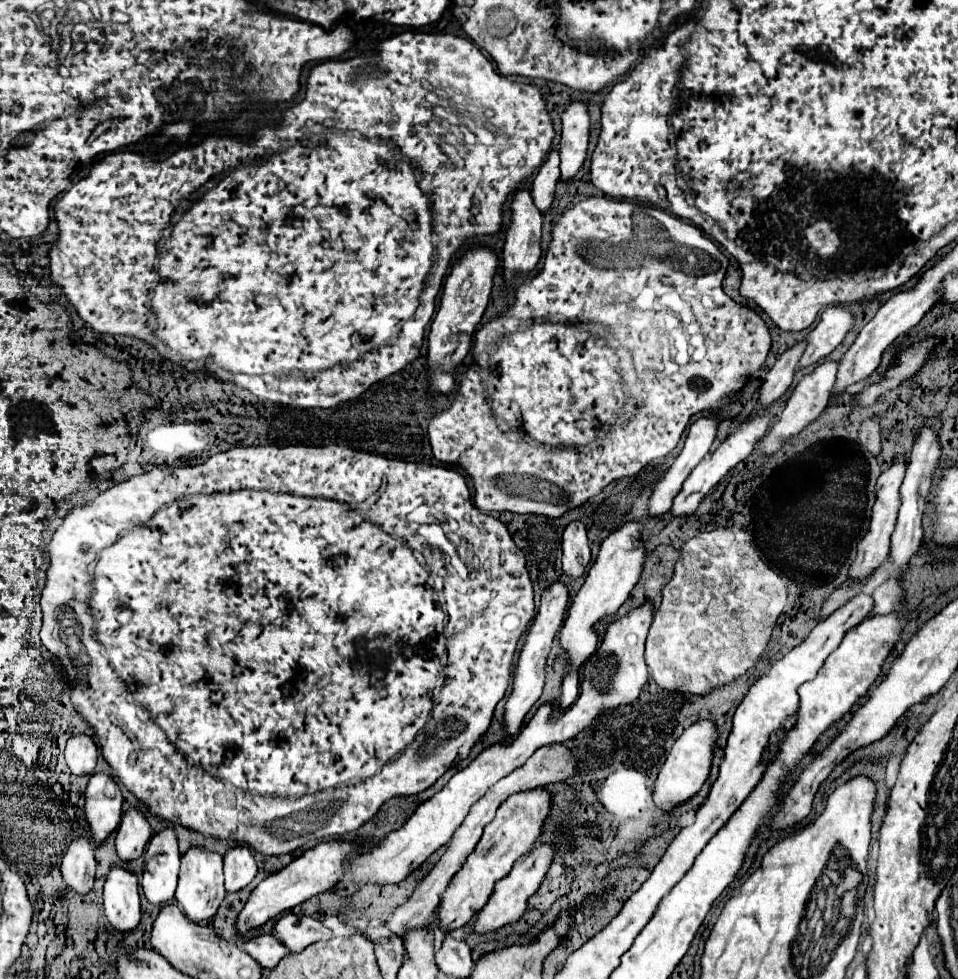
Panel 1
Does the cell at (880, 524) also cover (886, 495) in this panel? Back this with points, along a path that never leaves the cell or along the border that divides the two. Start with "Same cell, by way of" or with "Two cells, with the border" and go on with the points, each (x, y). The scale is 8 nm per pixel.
Same cell, by way of (888, 510)

